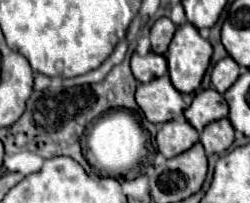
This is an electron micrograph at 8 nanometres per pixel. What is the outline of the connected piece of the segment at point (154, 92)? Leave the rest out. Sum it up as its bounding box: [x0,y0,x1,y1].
[137,75,185,123]

